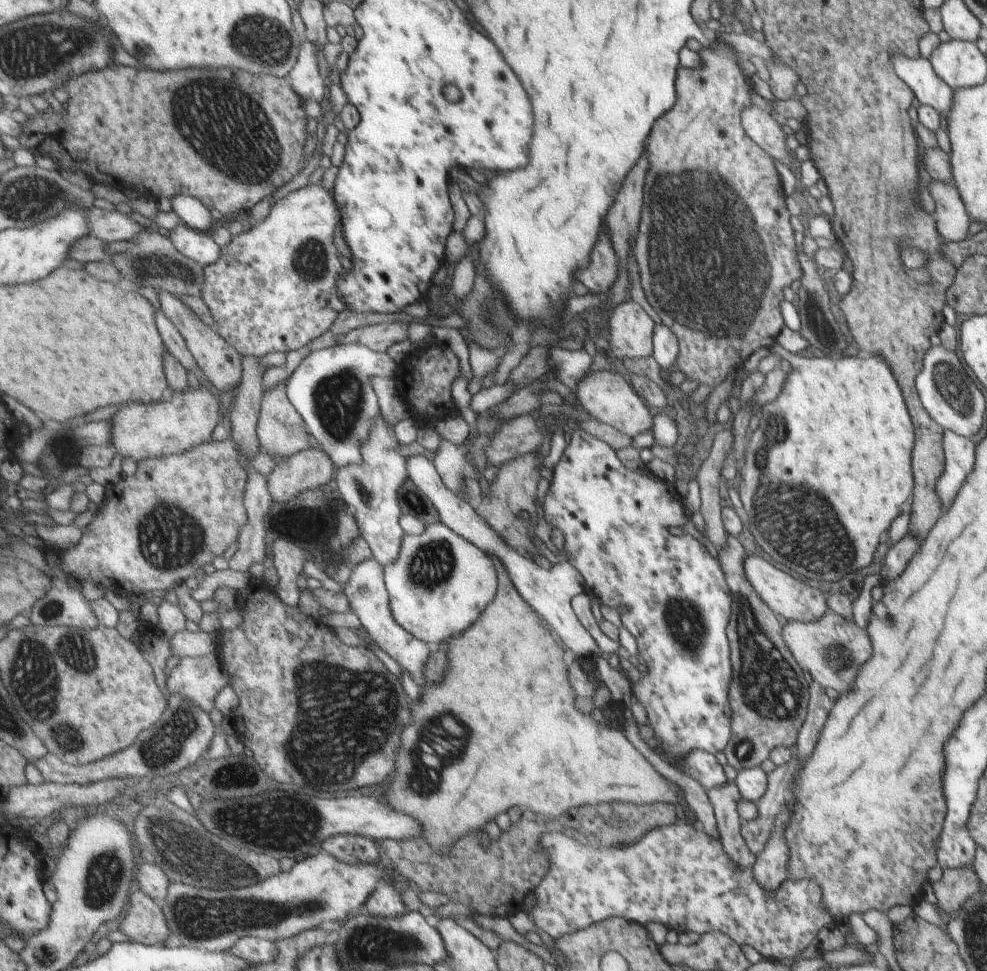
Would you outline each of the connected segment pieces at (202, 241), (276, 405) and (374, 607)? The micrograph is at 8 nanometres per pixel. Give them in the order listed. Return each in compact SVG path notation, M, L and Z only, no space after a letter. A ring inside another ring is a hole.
M179 224L168 230L168 238L183 256L206 267L220 259L222 248L211 238L210 234L196 231L185 224Z
M287 380L276 385L268 392L264 391L262 400L262 411L258 422L258 439L260 450L278 459L277 462L288 459L299 451L307 450L314 442L306 422L295 405L288 397Z
M372 556L360 560L351 567L350 577L344 586L343 593L350 600L350 611L358 618L360 626L367 631L373 642L395 660L401 669L410 672L413 680L421 686L421 682L425 680L421 671L431 647L413 638L405 632L405 629L395 624L388 607L388 594L384 587L382 566Z

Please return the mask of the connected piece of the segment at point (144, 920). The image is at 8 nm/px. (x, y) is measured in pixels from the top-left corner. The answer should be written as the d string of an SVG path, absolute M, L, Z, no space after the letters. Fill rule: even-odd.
M136 890L128 898L128 909L119 924L119 931L129 941L144 945L159 945L165 938L173 940L159 901Z

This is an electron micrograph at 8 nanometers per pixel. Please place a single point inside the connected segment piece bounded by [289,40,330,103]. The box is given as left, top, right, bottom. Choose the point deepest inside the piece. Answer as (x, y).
(306, 78)

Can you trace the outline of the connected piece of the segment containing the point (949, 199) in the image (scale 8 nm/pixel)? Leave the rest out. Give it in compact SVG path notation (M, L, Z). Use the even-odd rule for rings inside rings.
M931 179L926 186L934 202L935 226L939 236L946 241L957 242L967 237L969 217L951 182Z

